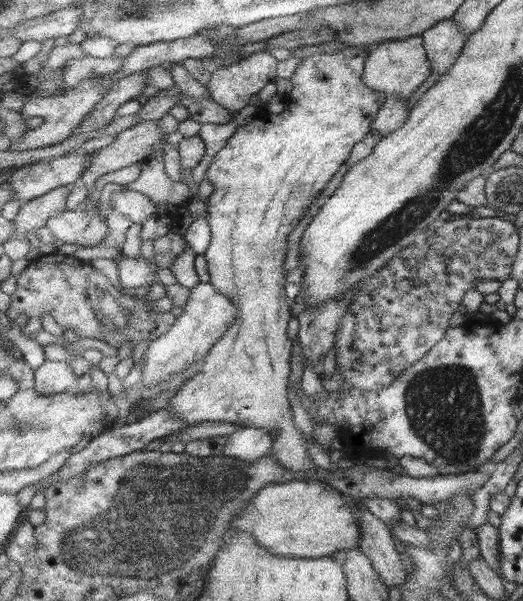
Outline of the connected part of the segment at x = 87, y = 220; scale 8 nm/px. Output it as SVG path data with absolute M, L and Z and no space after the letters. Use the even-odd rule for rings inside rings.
M65 210L49 219L48 227L65 244L97 247L107 237L108 225L101 215Z

